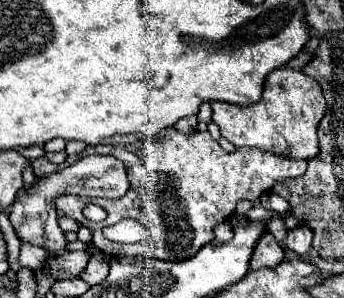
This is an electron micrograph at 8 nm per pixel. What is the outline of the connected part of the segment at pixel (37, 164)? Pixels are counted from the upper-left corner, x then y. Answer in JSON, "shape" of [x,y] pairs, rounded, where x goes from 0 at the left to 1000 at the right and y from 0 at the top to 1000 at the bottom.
{"shape":[[[108,527],[102,540],[90,534],[90,554],[96,554],[96,574],[102,574],[108,594],[131,594],[131,587],[142,587],[142,581],[177,567],[174,554],[148,547],[137,527]]]}

